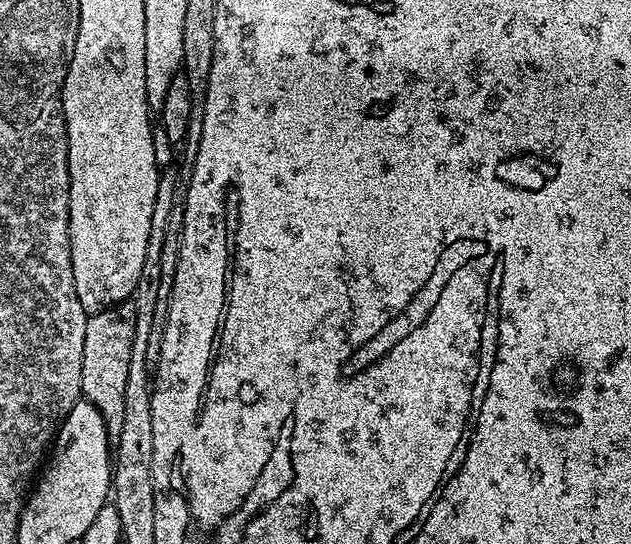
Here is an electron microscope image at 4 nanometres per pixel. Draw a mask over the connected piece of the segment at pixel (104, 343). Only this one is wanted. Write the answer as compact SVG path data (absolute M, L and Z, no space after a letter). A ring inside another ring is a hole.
M129 300L91 315L86 324L80 392L83 401L94 404L94 408L102 412L102 420L106 420L108 436L112 440L117 439L122 432L122 419L126 413L126 376L130 373L135 323L136 304L135 301Z

